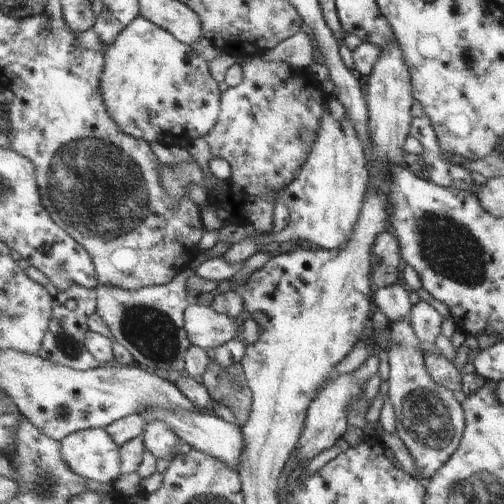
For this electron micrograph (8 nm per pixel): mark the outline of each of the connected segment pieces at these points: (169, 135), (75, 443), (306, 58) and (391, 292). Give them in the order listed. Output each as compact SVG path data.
M139 16L121 32L117 42L105 50L107 68L103 74L103 96L107 100L107 108L119 128L129 136L135 136L145 142L159 142L167 146L189 148L195 138L207 138L215 124L221 118L221 100L223 92L219 90L215 76L211 74L211 66L203 54L199 54L193 46L181 42L167 28L151 22L145 16Z
M107 430L77 432L67 436L61 444L67 464L87 480L97 480L105 488L113 488L123 474L121 446Z
M305 32L293 34L287 40L279 42L273 50L265 52L261 58L265 62L275 62L275 60L289 62L289 64L295 64L297 68L301 68L305 72L313 64L313 60L311 60L311 38Z
M393 284L387 288L375 288L373 292L375 306L383 310L389 324L413 314L415 302L411 300L411 292L407 292L403 286L405 284Z

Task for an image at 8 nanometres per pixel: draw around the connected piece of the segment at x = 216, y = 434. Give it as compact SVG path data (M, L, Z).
M149 410L143 412L141 416L145 416L149 422L153 420L163 420L167 424L171 424L171 428L179 434L179 438L189 444L193 450L201 450L221 462L225 462L227 466L231 466L233 470L239 472L239 468L243 466L243 454L247 450L247 442L245 442L245 434L243 428L231 422L225 422L213 414L193 414L193 412L167 412L167 410Z

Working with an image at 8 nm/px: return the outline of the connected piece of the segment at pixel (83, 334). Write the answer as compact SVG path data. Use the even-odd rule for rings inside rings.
M71 286L67 292L57 292L55 302L53 302L53 310L55 310L55 318L51 322L51 330L47 332L47 338L43 342L43 350L39 352L39 356L43 356L45 360L51 360L55 364L61 366L69 366L75 368L79 372L87 372L87 370L97 370L97 368L105 368L107 364L99 362L85 346L87 342L87 332L89 328L89 316L97 314L99 310L99 294L97 290L89 290L83 286Z

